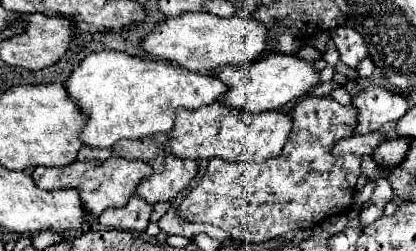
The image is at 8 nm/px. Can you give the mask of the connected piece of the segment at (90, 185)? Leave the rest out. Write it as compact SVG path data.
M111 156L109 160L101 162L101 164L93 164L93 162L75 162L75 164L67 164L63 168L41 168L37 166L31 174L31 178L35 180L35 184L43 190L58 190L63 188L77 188L81 194L81 202L83 202L83 210L89 218L99 218L107 208L113 206L125 206L127 200L131 198L131 194L135 192L135 186L149 176L153 170L149 164L141 162L141 160L125 160L125 158L115 158Z

